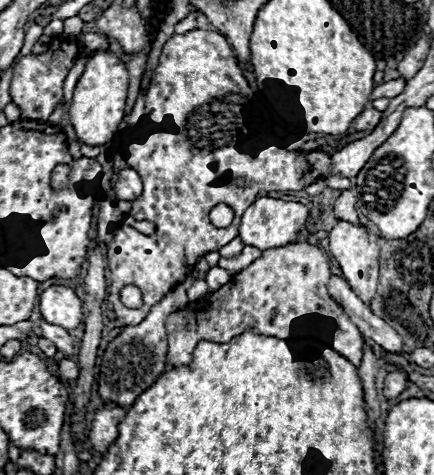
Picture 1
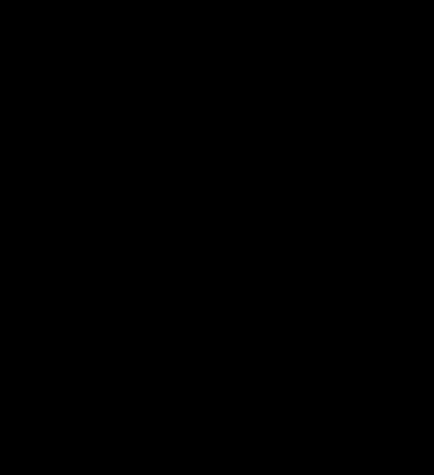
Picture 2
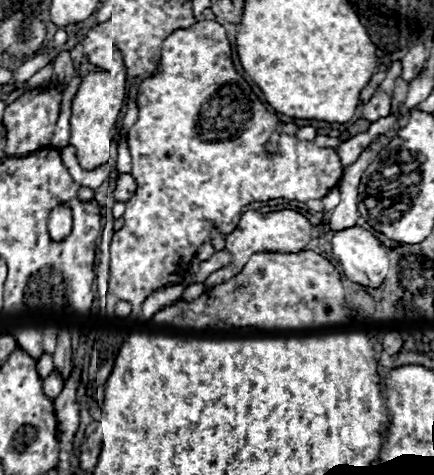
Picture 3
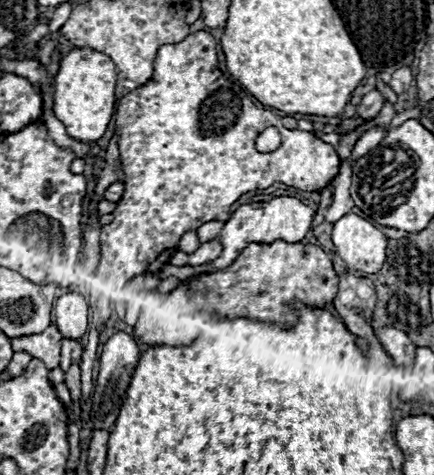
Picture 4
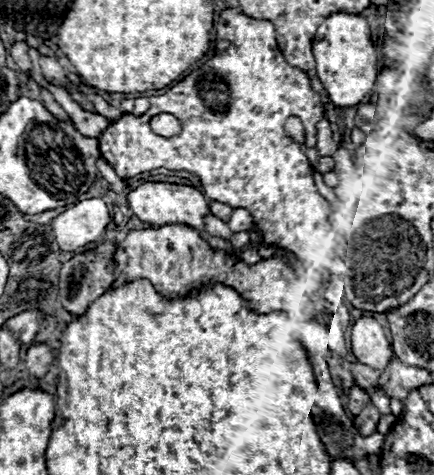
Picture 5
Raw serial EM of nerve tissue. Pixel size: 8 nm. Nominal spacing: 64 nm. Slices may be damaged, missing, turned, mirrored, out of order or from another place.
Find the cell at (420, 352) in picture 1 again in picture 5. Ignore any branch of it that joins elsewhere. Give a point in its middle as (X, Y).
(8, 351)

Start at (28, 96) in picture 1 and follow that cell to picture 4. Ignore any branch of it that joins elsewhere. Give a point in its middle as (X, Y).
(18, 102)

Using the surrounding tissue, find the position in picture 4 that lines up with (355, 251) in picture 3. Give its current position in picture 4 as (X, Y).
(352, 242)

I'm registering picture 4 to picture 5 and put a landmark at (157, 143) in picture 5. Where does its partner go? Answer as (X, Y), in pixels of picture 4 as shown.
(279, 159)

